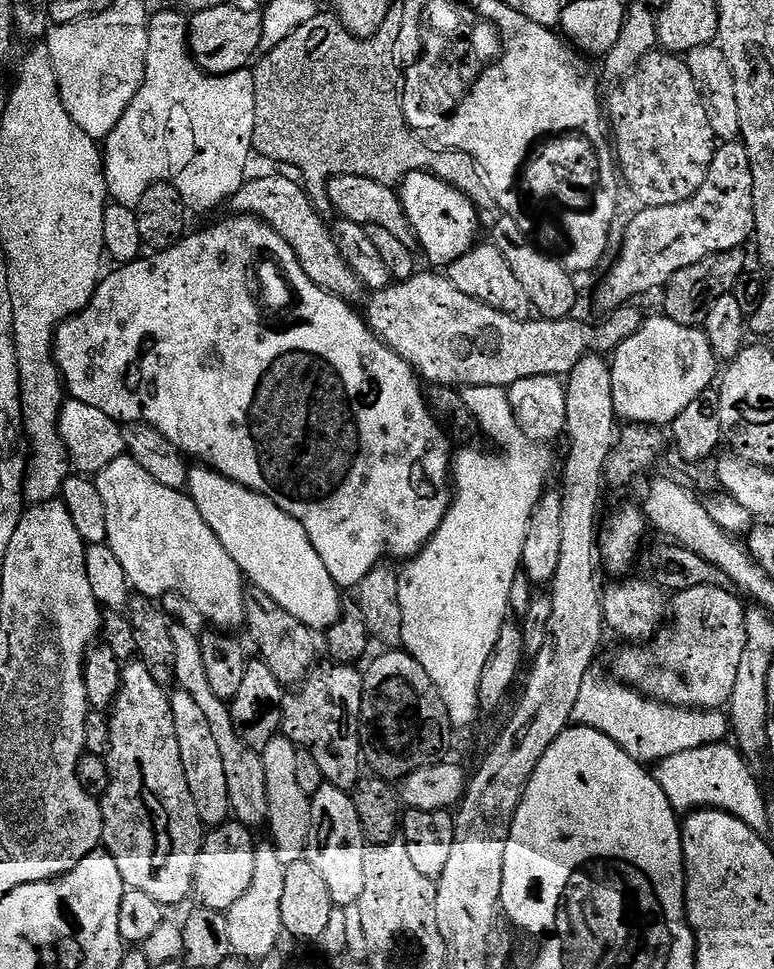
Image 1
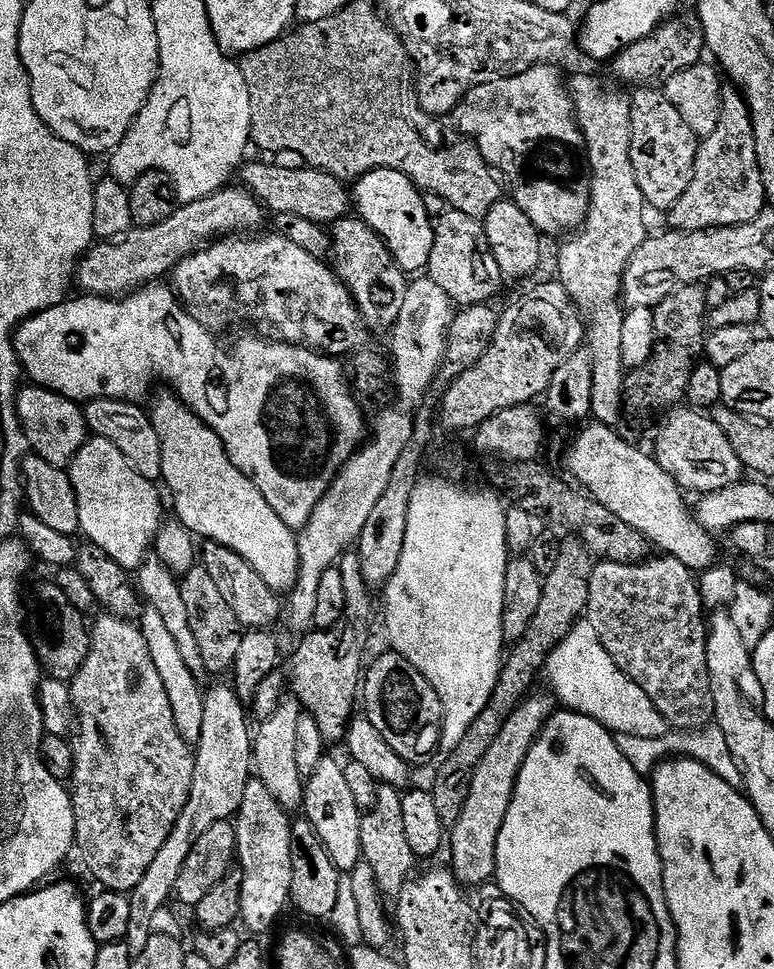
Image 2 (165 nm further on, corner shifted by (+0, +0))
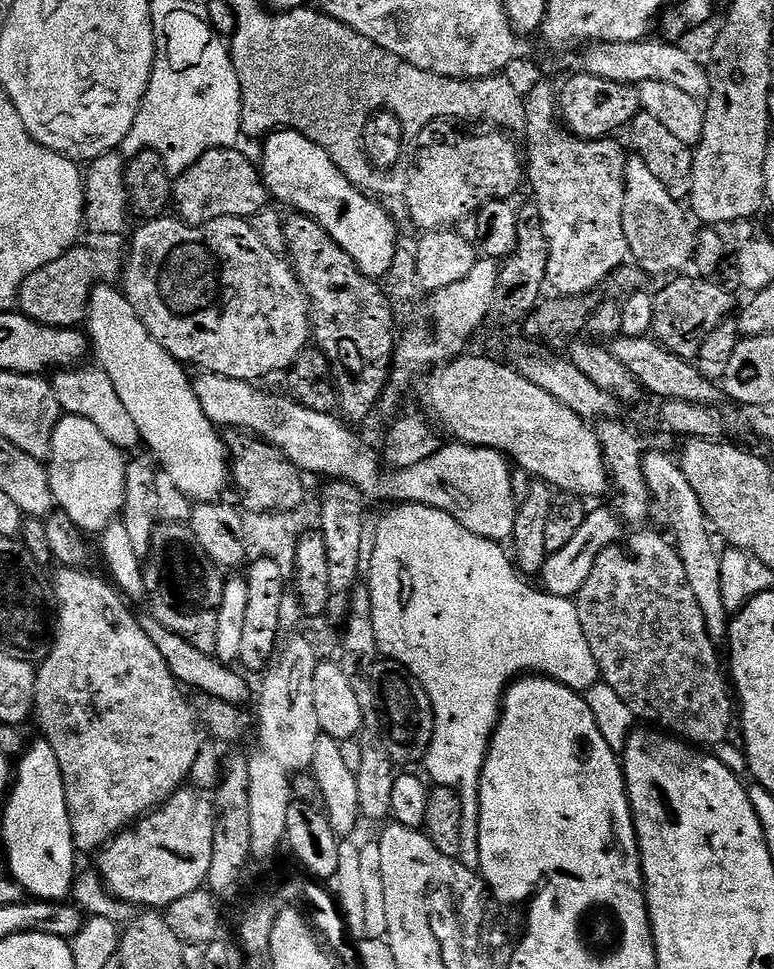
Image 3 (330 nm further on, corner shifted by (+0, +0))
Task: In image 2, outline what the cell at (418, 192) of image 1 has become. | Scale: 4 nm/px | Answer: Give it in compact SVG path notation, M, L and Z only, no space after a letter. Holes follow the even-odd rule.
M383 168L369 172L367 176L360 177L354 188L354 208L359 219L366 221L388 243L392 257L405 274L420 274L427 269L430 252L438 239L434 216L428 213L428 204L424 199L425 193L398 170Z

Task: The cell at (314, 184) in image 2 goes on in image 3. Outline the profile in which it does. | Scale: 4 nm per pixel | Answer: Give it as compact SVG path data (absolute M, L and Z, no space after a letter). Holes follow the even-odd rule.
M211 148L194 166L190 166L174 180L174 208L180 211L179 219L185 224L209 224L218 218L254 218L269 203L270 193L264 186L261 169L252 165L248 156L243 156L236 148Z

